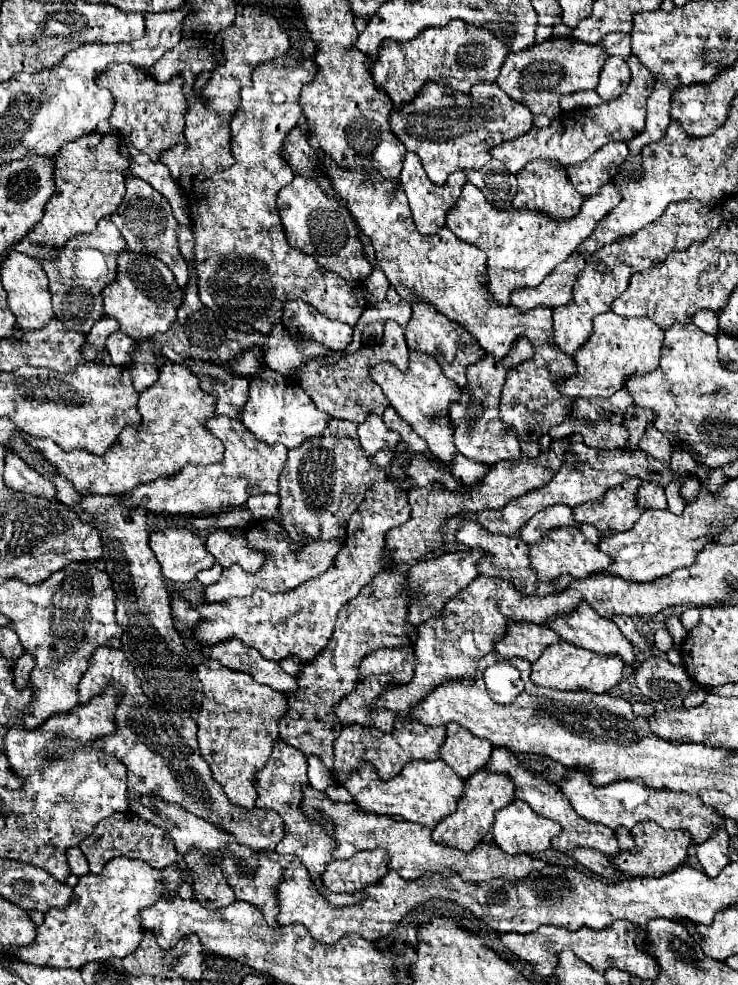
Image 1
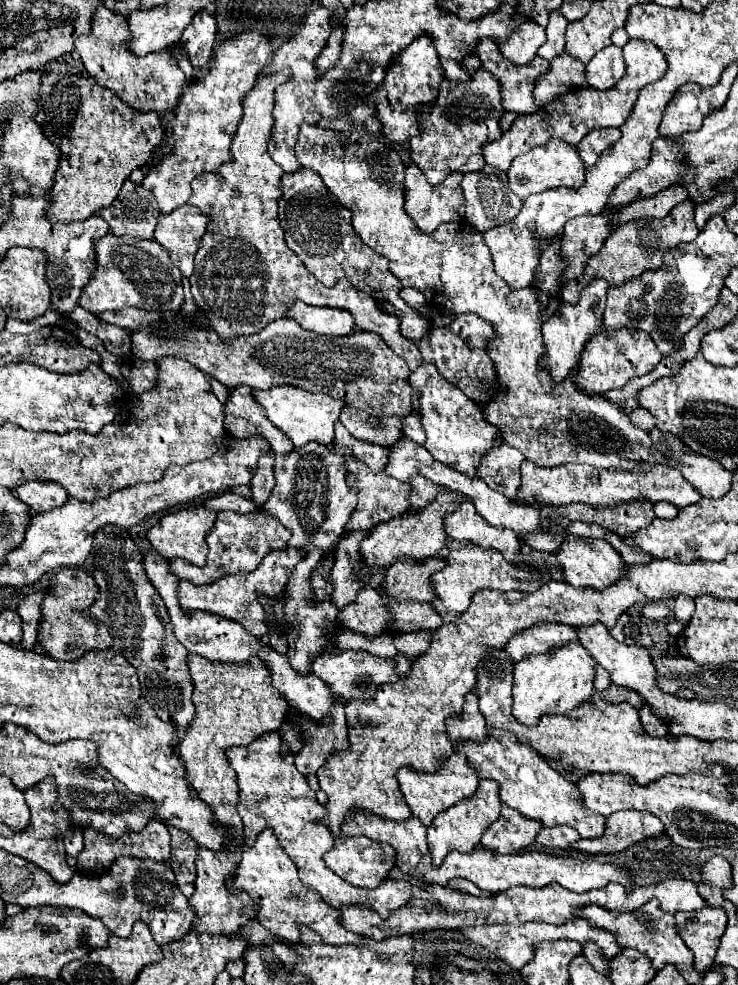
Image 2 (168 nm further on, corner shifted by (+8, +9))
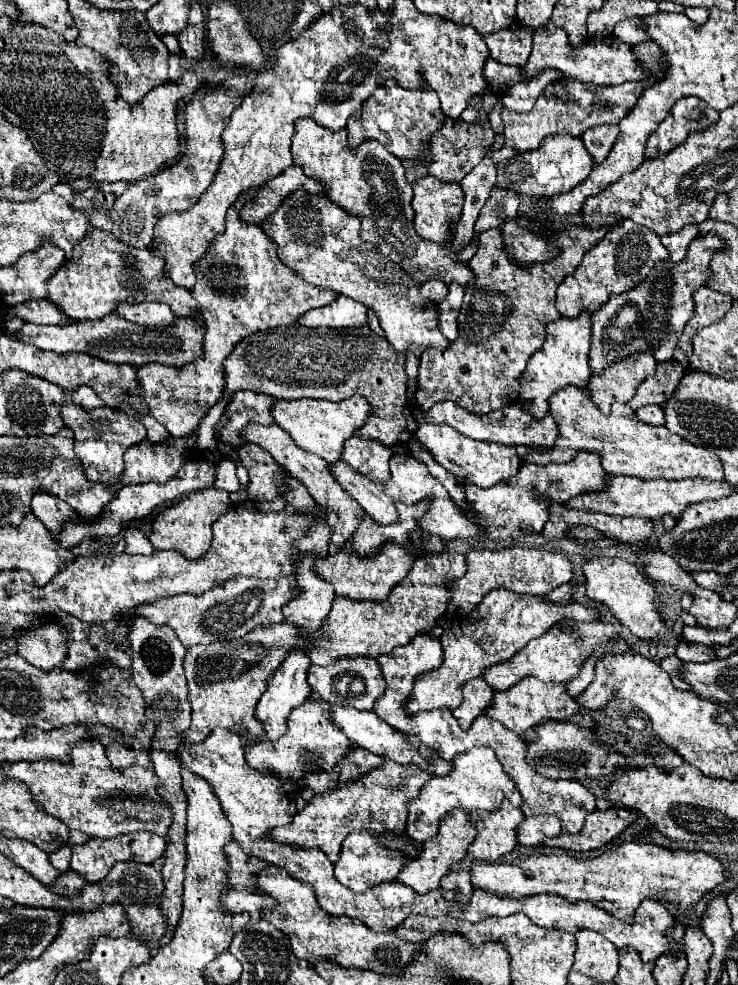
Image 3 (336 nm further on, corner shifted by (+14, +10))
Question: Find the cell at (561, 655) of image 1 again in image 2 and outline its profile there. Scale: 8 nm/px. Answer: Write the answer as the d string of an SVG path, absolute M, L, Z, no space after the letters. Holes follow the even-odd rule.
M567 642L551 654L537 654L535 658L523 658L515 664L515 684L513 684L513 716L533 726L543 714L567 714L579 702L589 700L593 694L597 662L587 654L579 642Z

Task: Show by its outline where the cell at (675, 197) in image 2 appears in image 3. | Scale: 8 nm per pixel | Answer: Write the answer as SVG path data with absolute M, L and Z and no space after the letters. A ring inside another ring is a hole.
M565 227L563 233L555 235L557 245L563 249L559 257L529 267L519 267L509 261L503 251L503 233L499 229L481 233L481 245L469 261L475 281L465 289L459 313L459 337L445 351L425 349L421 355L415 393L419 409L429 411L439 401L453 401L469 413L487 415L495 409L513 405L519 397L519 377L529 357L541 349L545 341L545 325L561 317L555 309L555 289L565 275L575 271L585 251L605 237L607 231L609 227Z

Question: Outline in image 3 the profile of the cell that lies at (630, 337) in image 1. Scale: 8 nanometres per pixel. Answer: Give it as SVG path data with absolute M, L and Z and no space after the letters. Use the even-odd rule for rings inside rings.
M635 353L625 361L617 361L603 371L603 375L591 375L587 391L591 391L591 401L603 411L611 413L611 405L627 403L633 399L637 385L655 373L657 361L649 353Z

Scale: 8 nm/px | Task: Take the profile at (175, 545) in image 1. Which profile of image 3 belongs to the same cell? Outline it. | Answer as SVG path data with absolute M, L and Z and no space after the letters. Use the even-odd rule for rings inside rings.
M217 487L211 489L203 489L197 493L191 493L187 499L183 499L181 503L167 507L163 513L159 513L151 525L151 535L149 541L153 543L155 549L175 549L181 551L187 559L197 559L201 557L205 551L209 551L213 533L211 533L211 525L223 515L227 513L227 509L231 509L233 503L229 499L229 493Z

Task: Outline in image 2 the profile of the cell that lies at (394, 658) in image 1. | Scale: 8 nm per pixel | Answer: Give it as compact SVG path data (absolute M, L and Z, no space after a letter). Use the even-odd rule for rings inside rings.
M347 650L347 652L337 652L337 654L319 654L315 658L311 672L319 676L331 690L341 694L345 700L369 700L373 698L373 692L377 686L385 682L397 682L399 674L395 674L395 660L393 658L379 658L371 656L363 650Z

